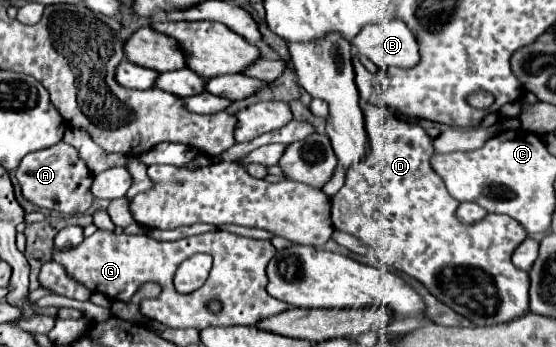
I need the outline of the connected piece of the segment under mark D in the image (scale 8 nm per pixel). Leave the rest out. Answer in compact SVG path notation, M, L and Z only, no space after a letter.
M353 57L355 82L364 107L364 129L368 135L368 153L346 171L342 189L330 197L330 213L334 229L344 231L360 239L364 245L376 251L380 263L388 269L410 275L420 281L436 299L468 317L476 325L496 325L512 321L528 311L528 273L514 267L512 253L526 239L526 231L518 221L506 215L488 213L482 221L462 223L456 217L458 201L448 193L442 179L436 177L430 159L434 155L432 137L418 125L396 117L394 111L372 101L373 75L356 57Z

